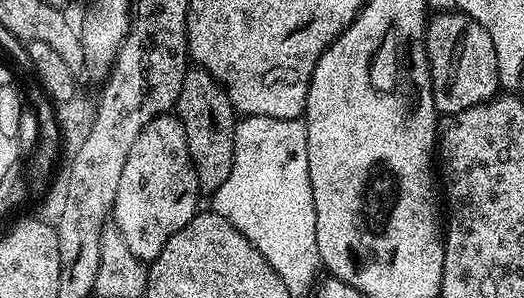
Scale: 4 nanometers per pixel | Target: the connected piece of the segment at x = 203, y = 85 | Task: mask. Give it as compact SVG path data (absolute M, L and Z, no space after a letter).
M192 67L186 79L182 79L182 91L176 100L174 113L186 131L186 147L196 169L200 192L211 195L218 187L222 187L222 183L226 183L226 179L230 179L238 120L236 108L230 103L228 92L214 79L212 73L203 67Z

